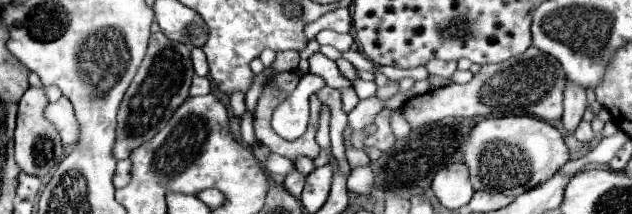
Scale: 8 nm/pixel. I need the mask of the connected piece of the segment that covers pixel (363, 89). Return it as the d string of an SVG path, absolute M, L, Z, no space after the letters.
M354 79L354 81L352 81L352 87L356 89L356 93L358 93L358 97L360 97L360 99L366 99L366 97L370 97L370 95L374 95L374 93L376 93L376 83L374 83L374 81Z

